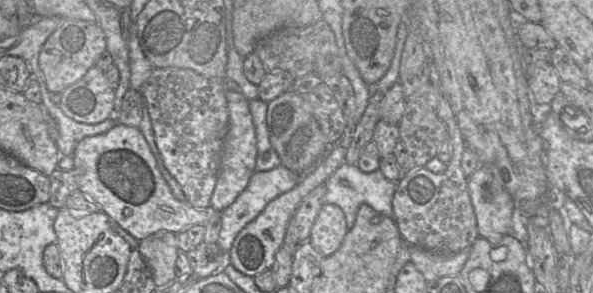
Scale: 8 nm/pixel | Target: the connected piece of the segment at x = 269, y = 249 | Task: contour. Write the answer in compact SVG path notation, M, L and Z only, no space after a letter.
M335 146L321 161L300 176L300 181L289 191L279 195L267 204L264 210L248 223L236 236L228 261L242 273L254 277L273 266L275 255L282 247L286 229L293 214L305 197L317 186L324 184L336 169L345 163L347 148Z

